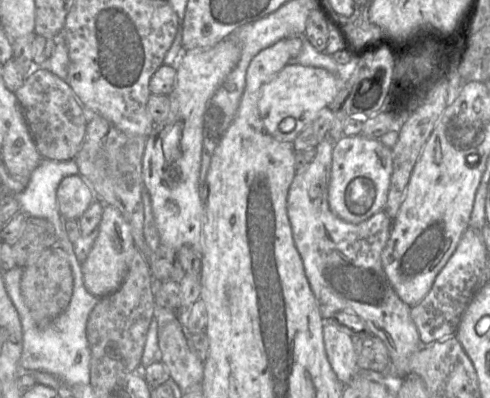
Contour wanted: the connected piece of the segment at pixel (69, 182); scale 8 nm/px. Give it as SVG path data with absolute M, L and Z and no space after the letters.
M80 174L63 178L57 189L63 218L79 219L95 199L94 190Z

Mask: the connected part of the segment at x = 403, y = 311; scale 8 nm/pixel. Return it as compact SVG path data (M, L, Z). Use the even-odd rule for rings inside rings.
M325 138L316 147L316 156L303 171L297 171L288 192L287 214L295 246L303 262L311 290L323 319L340 311L352 311L368 326L370 333L379 337L387 347L391 368L397 375L407 377L407 361L421 348L419 333L411 318L411 307L404 303L391 286L382 266L381 253L390 236L393 220L381 210L360 223L349 223L336 216L328 203L328 184L332 167L334 142Z

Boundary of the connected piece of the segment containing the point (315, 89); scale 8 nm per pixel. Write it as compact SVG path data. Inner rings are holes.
M290 62L261 91L258 108L265 130L281 142L293 143L319 111L333 102L342 87L343 81L323 68Z

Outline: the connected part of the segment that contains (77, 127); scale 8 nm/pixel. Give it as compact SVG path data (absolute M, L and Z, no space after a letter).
M35 67L14 93L41 156L58 161L74 159L85 138L87 110L67 81L47 69Z

